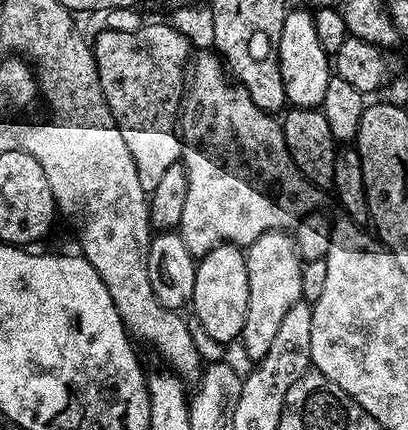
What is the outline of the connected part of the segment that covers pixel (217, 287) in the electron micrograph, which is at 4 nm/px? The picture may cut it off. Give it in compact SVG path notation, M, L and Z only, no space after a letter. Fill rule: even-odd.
M223 243L202 256L196 265L191 314L210 337L223 345L235 344L239 340L246 321L248 282L244 257L245 252L241 248L232 243Z

